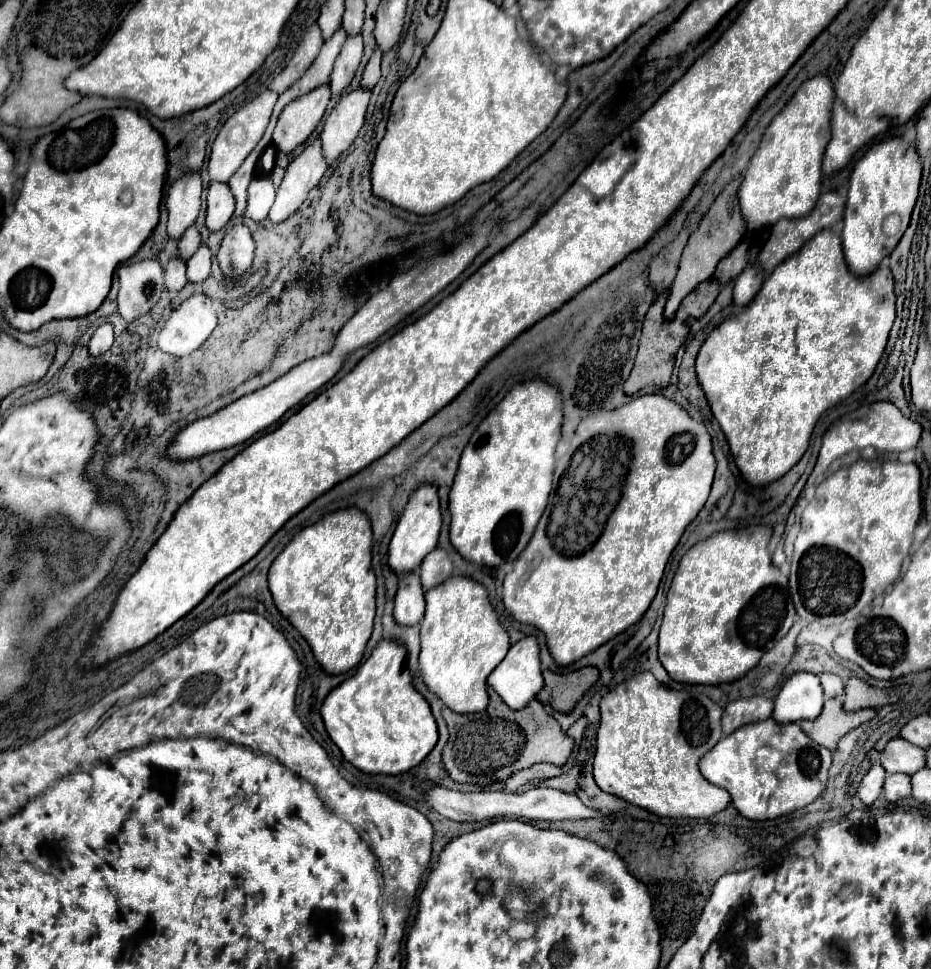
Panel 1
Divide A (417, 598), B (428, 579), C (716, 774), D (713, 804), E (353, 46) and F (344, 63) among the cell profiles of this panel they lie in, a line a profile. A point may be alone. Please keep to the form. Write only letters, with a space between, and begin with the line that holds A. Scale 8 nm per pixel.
A
B
C
D
E F

